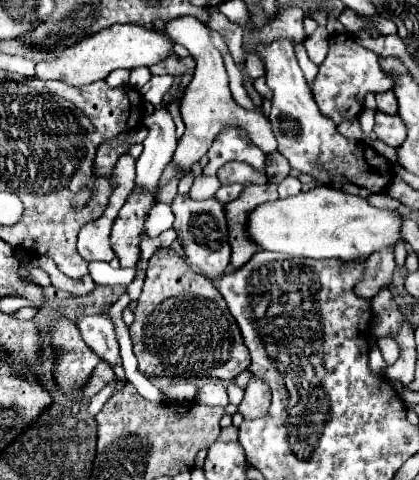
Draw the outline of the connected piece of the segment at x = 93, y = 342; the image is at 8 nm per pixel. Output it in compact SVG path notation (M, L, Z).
M85 315L77 321L83 341L109 365L119 365L119 343L115 339L113 325L107 315Z

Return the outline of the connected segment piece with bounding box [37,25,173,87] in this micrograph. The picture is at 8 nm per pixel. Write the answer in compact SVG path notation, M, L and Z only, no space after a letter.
M113 25L109 29L103 29L101 33L95 33L93 37L87 37L85 41L79 41L77 45L65 49L57 59L37 63L37 77L39 79L57 79L69 85L89 85L93 81L105 79L111 71L123 67L123 69L135 69L143 65L153 65L165 59L173 51L171 41L161 35L155 29L145 29L141 25Z

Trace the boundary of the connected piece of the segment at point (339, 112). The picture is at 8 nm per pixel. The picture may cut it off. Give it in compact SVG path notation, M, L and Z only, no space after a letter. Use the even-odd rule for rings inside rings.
M337 33L329 39L329 53L325 61L319 65L319 73L311 85L315 101L327 117L331 117L335 123L341 123L345 119L355 119L363 109L363 99L369 91L381 93L389 91L395 85L395 79L385 73L379 65L379 55L371 49L361 47L353 35L349 33Z

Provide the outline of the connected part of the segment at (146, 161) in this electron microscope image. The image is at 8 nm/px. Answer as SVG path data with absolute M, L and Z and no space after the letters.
M161 101L159 109L145 117L147 137L143 141L143 153L137 159L137 179L135 185L143 191L155 191L165 165L171 161L177 149L175 123L167 109L167 101Z

